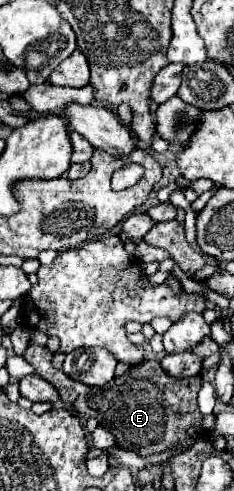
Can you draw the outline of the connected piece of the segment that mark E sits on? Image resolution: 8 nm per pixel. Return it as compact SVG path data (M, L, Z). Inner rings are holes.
M29 342L23 358L35 368L35 374L53 384L63 402L71 404L81 418L97 418L99 426L111 430L117 438L117 446L123 450L133 450L139 456L153 456L159 452L177 446L187 440L187 430L201 430L203 416L197 408L197 392L201 388L199 378L173 380L169 378L157 360L147 360L141 366L129 368L123 376L113 378L101 388L81 386L81 382L73 382L61 370L51 366L51 352L47 346ZM177 410L181 410L181 418L177 418Z

